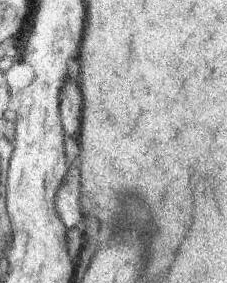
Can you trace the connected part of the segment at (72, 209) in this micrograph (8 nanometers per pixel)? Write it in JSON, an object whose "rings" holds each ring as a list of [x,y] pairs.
{"rings":[[[72,163],[57,192],[56,208],[67,229],[77,226],[81,217],[83,217],[81,202],[83,192],[81,191],[80,179],[80,169]]]}

